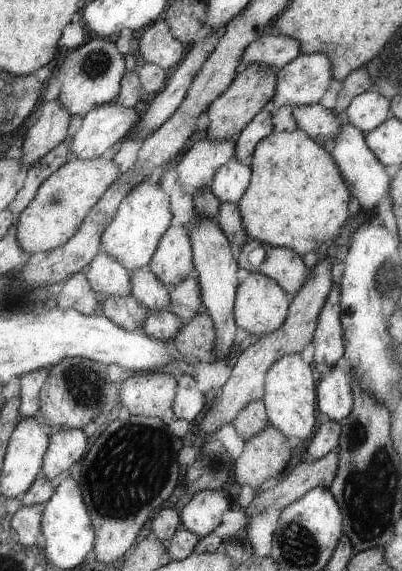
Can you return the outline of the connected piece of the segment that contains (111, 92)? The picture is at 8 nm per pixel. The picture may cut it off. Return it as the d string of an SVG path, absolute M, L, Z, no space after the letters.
M90 36L83 46L72 50L56 72L60 75L61 88L58 95L62 107L71 115L85 116L90 110L113 103L124 78L125 60L111 40Z

